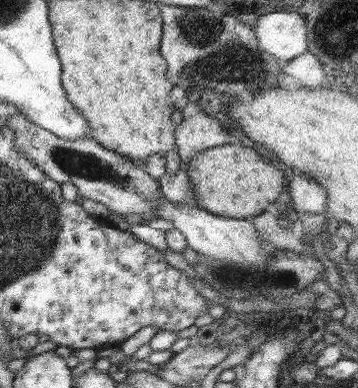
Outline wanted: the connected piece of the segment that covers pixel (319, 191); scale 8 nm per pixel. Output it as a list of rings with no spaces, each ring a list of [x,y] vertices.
[[[294,173],[288,178],[288,193],[291,208],[298,214],[310,212],[322,214],[325,206],[325,191],[306,174]]]

